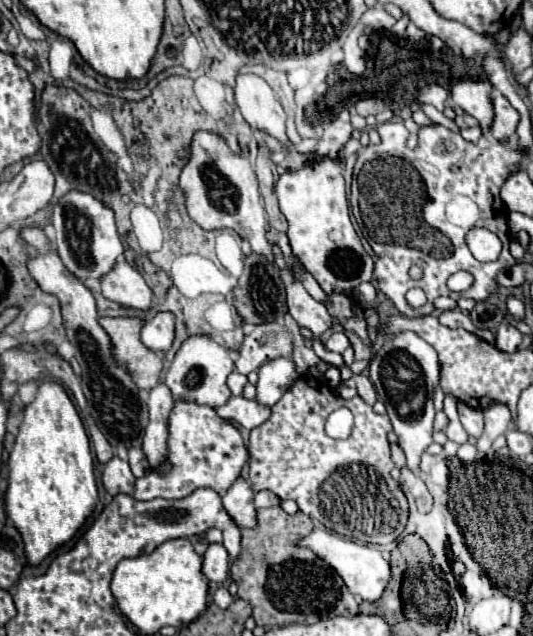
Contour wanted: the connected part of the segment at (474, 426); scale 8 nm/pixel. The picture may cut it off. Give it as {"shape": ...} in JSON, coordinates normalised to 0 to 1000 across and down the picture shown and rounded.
{"shape":[[[859,632],[859,651],[863,651],[863,664],[871,670],[871,676],[897,689],[904,682],[904,673],[908,673],[908,657],[904,657],[904,645],[897,642],[886,642],[871,632]]]}

